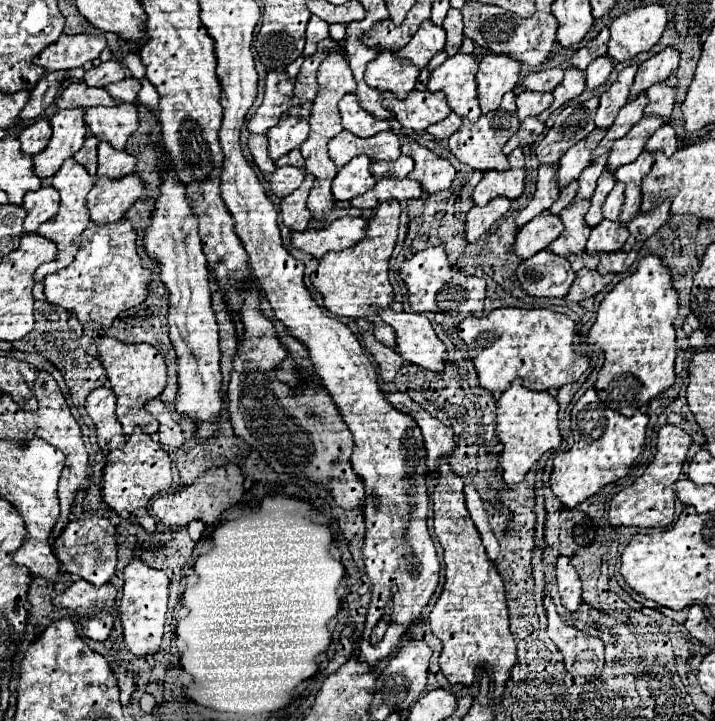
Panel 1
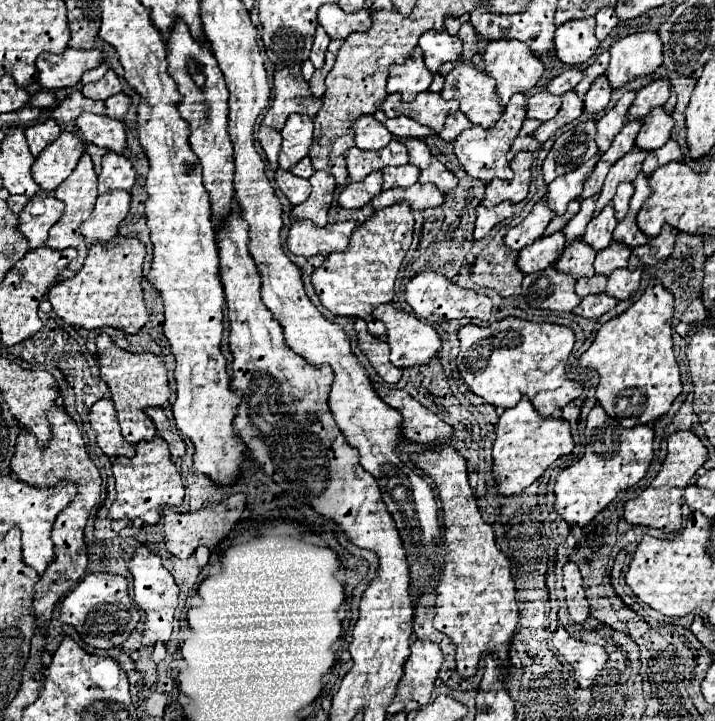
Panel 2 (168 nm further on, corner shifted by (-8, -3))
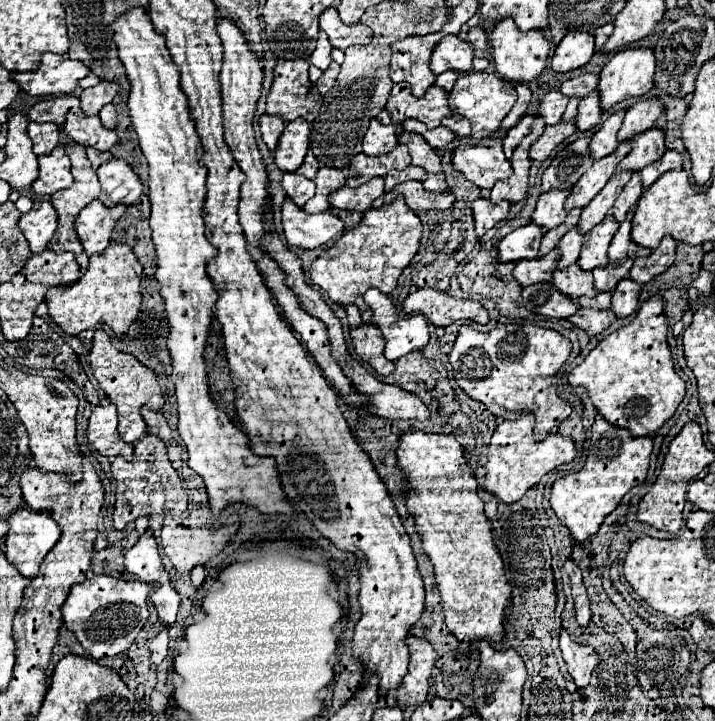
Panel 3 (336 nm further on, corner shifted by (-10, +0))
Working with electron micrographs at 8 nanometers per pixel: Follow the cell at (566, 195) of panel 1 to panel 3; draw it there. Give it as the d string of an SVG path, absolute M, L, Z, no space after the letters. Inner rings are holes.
M571 209L571 211L569 211L569 215L567 215L567 219L565 219L565 223L563 223L563 225L553 227L553 229L549 229L549 231L543 235L539 255L549 253L549 251L559 243L559 239L561 239L561 237L571 229L571 227L575 227L575 209Z

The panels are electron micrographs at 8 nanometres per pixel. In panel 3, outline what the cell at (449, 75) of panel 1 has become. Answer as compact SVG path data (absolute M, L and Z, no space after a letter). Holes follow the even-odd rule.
M467 71L467 73L459 73L459 79L453 87L453 91L449 93L449 107L467 117L471 121L471 137L475 139L485 139L491 137L491 133L495 133L503 121L503 117L509 113L509 109L515 105L517 101L517 93L513 85L507 85L507 81L499 79L493 73L487 71Z

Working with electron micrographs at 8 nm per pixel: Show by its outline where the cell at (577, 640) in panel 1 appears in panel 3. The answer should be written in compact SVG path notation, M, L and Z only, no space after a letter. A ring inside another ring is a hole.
M561 631L559 637L559 647L563 653L563 659L567 663L567 671L573 677L573 681L577 683L577 687L587 687L593 669L599 663L599 655L593 647L587 645L579 645L575 641L571 641L567 631Z

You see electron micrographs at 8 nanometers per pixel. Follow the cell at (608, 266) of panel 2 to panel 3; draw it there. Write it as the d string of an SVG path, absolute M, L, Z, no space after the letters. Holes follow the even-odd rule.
M625 259L625 261L617 261L617 263L607 263L605 267L595 267L593 269L595 287L599 291L613 291L615 285L619 283L619 279L627 277L631 265L633 265L633 259Z

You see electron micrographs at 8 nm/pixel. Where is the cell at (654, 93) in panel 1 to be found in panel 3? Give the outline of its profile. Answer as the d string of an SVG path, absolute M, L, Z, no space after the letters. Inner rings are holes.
M659 127L647 129L635 137L631 153L621 161L617 171L623 171L623 169L639 171L643 165L657 161L665 149L667 149L665 147L665 131Z

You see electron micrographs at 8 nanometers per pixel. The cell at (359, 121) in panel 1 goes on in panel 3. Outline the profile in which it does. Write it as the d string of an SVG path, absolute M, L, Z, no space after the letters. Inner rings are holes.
M371 119L371 125L363 139L363 153L365 155L383 155L389 153L397 145L397 127L395 125L381 125L377 119Z

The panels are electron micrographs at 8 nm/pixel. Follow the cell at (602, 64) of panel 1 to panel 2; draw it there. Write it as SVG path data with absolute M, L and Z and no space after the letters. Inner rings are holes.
M599 76L595 80L595 84L591 86L591 90L583 98L583 110L587 114L597 114L597 112L607 108L609 98L611 98L611 86L609 86L605 76Z

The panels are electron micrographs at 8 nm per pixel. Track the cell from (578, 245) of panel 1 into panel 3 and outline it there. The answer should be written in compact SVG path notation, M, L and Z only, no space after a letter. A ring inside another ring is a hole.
M575 263L569 265L567 269L557 269L553 273L553 283L561 293L565 293L565 295L569 295L573 299L577 299L581 295L595 297L595 293L597 293L597 289L593 285L591 271L585 271Z

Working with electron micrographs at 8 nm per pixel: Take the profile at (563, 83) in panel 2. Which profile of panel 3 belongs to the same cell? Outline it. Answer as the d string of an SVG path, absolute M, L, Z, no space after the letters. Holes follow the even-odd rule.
M581 73L581 75L573 77L573 79L563 81L561 93L567 95L567 97L571 97L571 95L585 97L585 95L589 95L597 87L597 83L599 83L599 77L595 73Z

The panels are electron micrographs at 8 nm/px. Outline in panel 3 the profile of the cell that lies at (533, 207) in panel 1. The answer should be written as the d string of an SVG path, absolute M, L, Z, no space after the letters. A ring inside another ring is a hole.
M527 223L511 231L499 243L499 261L535 259L539 253L539 243L543 235L545 235L545 229L535 223Z

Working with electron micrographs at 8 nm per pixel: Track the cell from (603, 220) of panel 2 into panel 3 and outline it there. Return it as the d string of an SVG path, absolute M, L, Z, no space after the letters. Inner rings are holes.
M607 215L599 225L595 225L595 229L591 229L585 235L581 255L579 255L579 261L577 261L579 267L595 269L595 267L607 265L609 263L607 249L609 249L613 235L617 233L617 229L619 229L619 223L615 221L613 215Z

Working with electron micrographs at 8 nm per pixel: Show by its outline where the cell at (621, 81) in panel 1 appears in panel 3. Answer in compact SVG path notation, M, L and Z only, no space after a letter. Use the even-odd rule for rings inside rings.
M619 109L615 113L611 113L609 119L601 125L601 129L593 135L589 149L591 149L591 155L595 159L601 159L601 157L615 151L615 145L619 143L617 141L617 131L619 131L619 125L621 125L623 117L625 117L625 109Z

